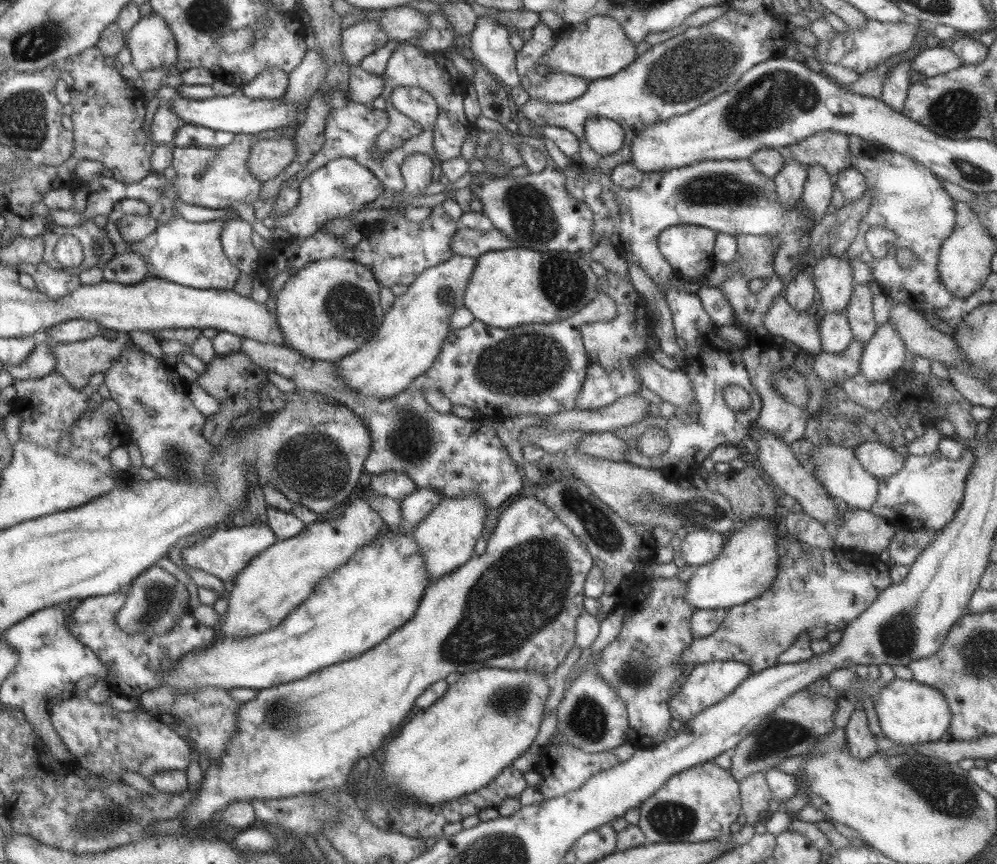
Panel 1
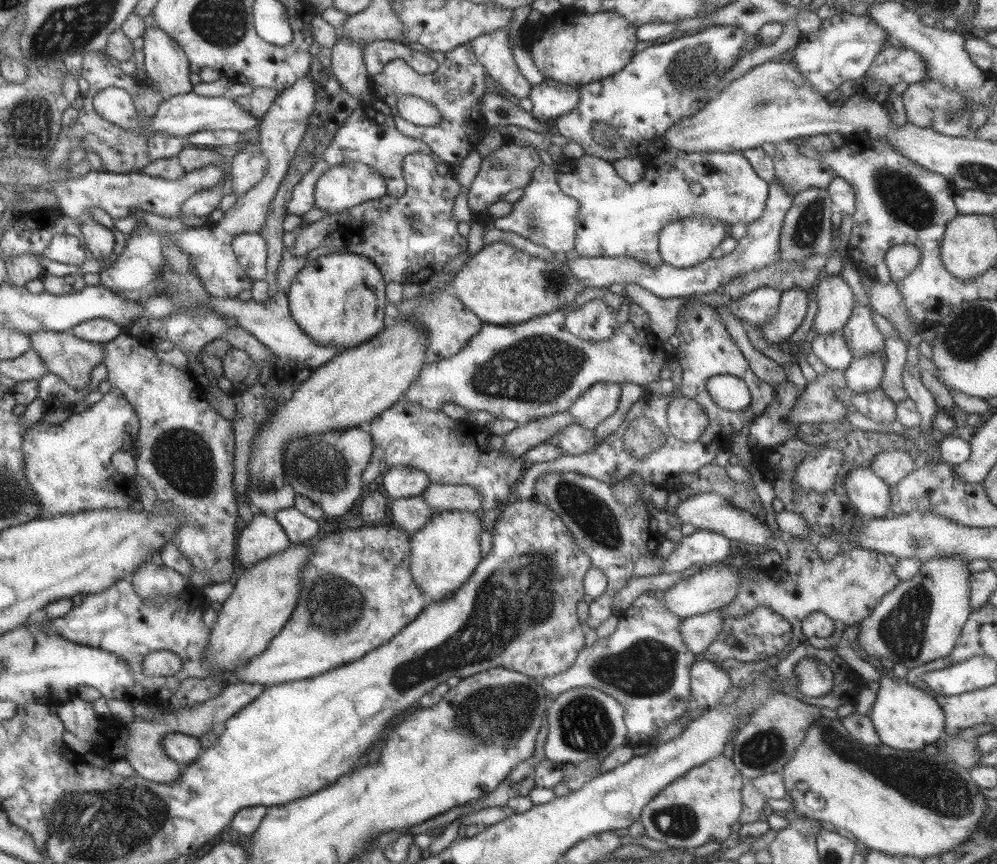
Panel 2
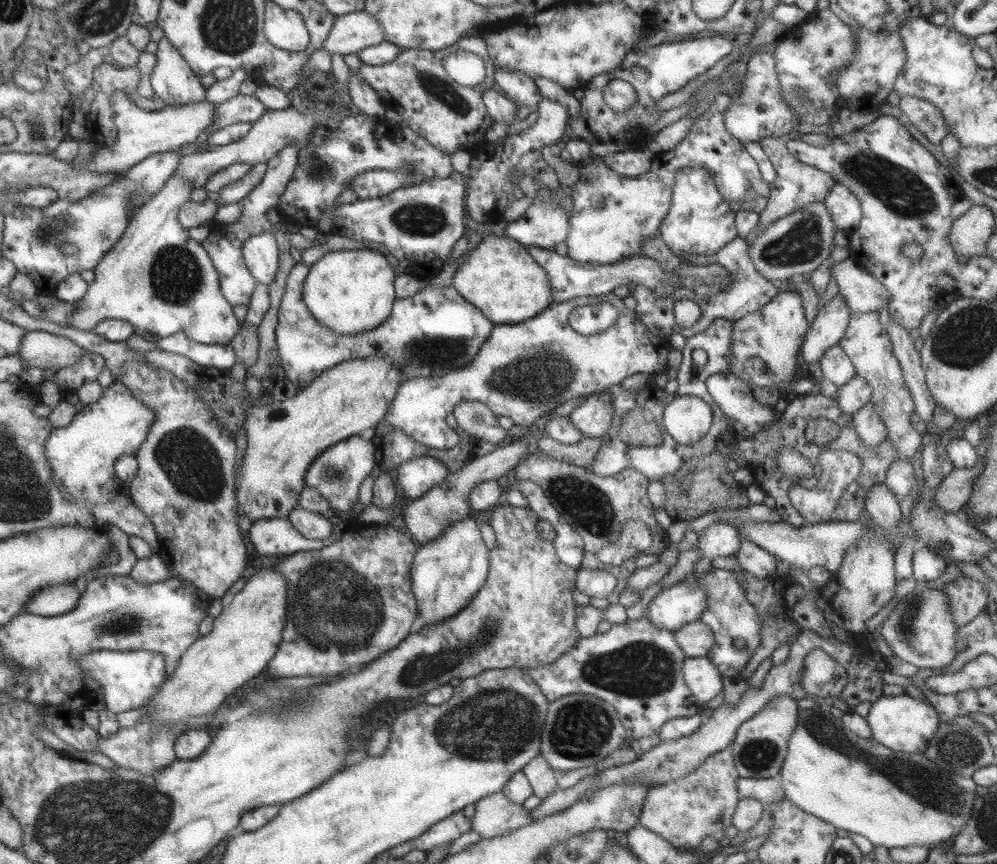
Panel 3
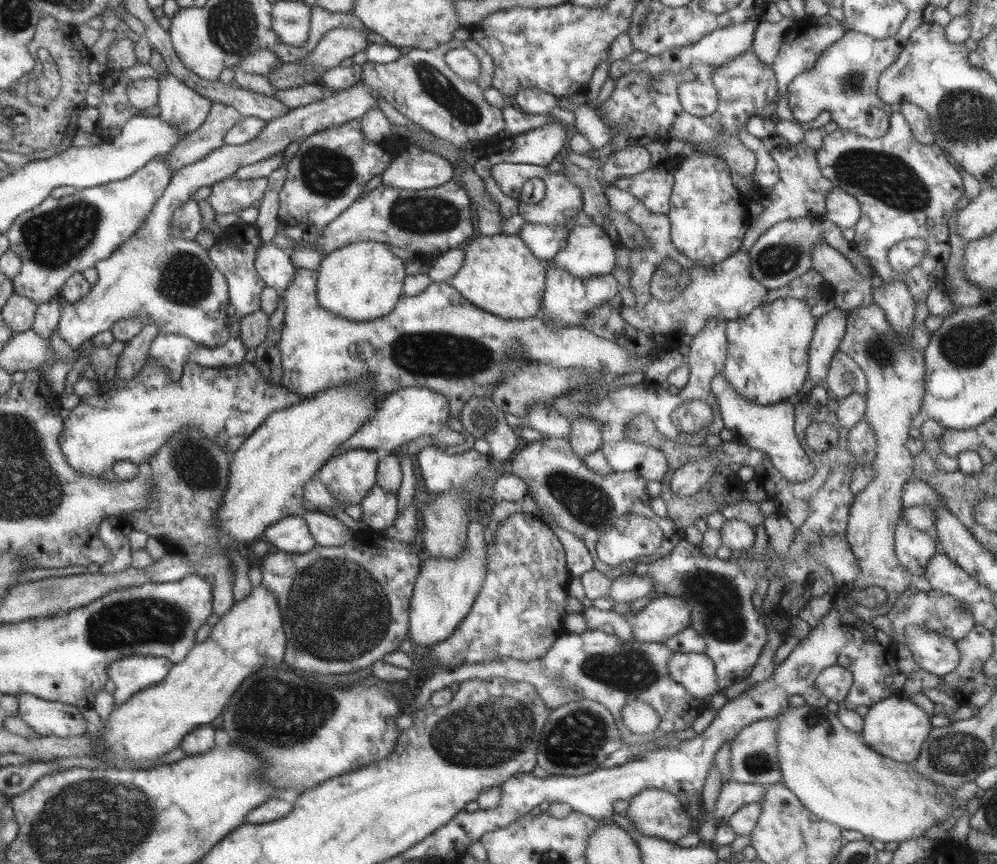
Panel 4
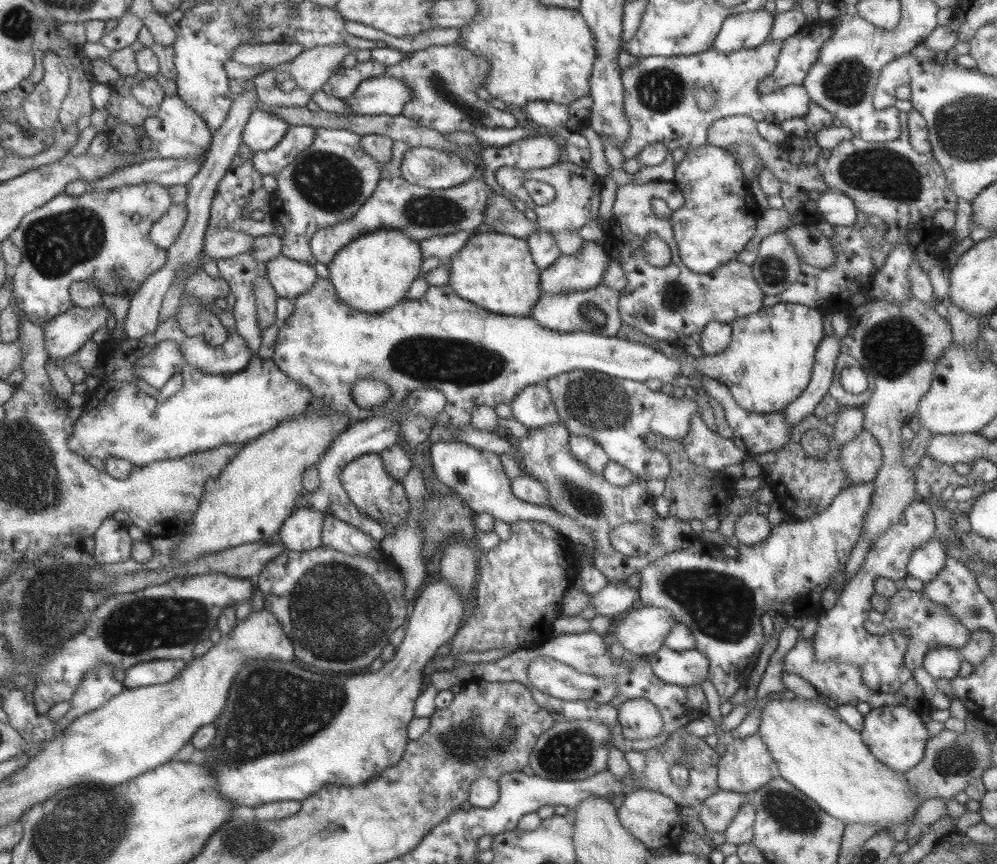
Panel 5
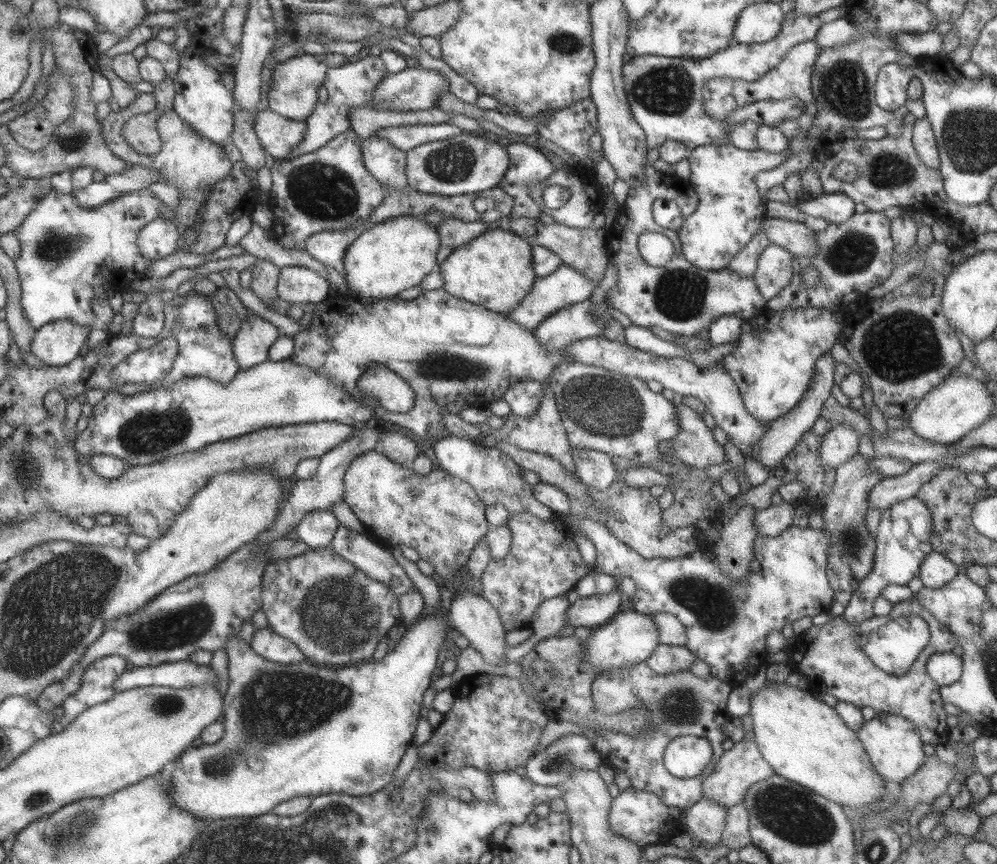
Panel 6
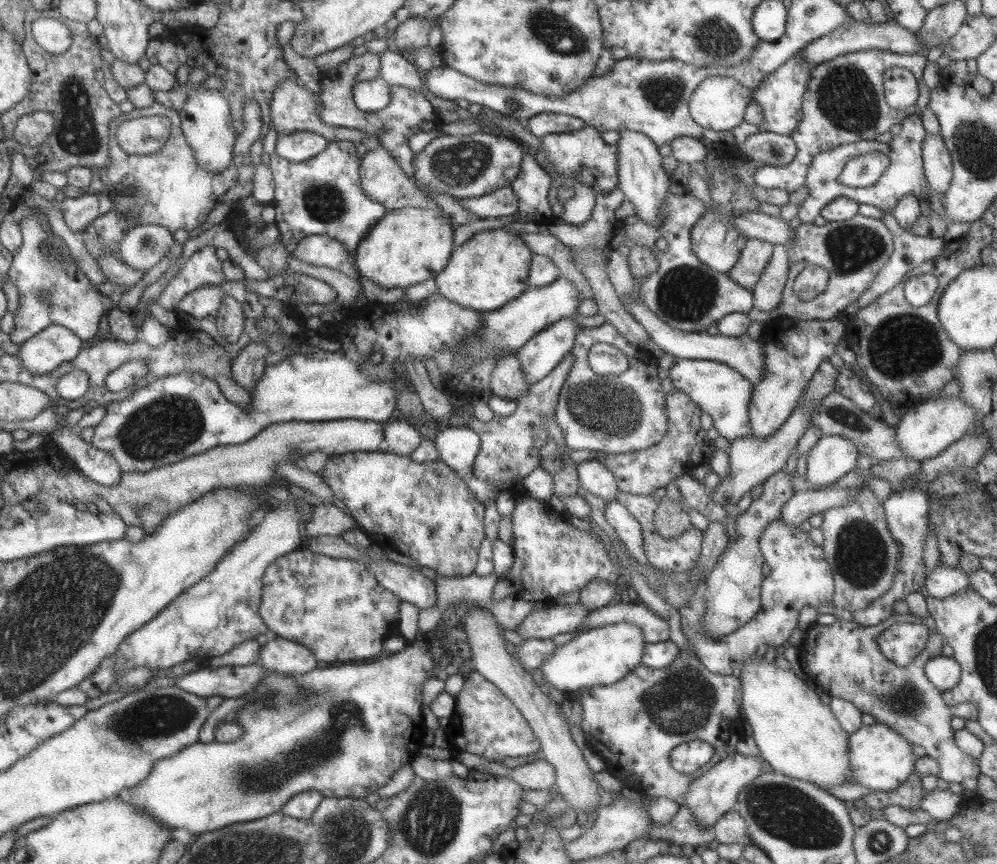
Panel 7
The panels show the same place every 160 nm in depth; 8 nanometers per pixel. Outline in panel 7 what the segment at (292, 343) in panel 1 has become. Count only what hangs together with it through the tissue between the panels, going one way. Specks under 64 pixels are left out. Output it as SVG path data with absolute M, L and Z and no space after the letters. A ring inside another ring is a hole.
M405 207L385 213L357 245L354 268L361 280L372 280L379 288L404 288L434 277L446 264L453 250L455 226L448 217L434 210Z

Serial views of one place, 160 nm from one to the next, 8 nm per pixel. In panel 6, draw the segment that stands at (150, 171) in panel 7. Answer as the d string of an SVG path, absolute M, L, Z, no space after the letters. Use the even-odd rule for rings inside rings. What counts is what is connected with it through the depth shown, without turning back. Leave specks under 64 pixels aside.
M165 110L165 114L161 114L157 118L157 133L161 138L160 152L155 155L140 155L139 152L127 152L127 148L113 148L113 140L111 134L103 130L103 138L111 152L115 152L116 156L123 156L123 161L127 161L130 165L143 165L149 170L155 170L162 176L162 180L175 185L181 190L181 198L179 204L173 210L173 222L181 229L189 228L196 223L197 212L201 208L200 204L205 202L209 194L209 190L213 188L216 182L226 179L230 173L231 163L227 159L224 150L211 144L209 139L197 134L195 130L191 130L191 126L187 126L185 122L179 119L179 116L171 110Z

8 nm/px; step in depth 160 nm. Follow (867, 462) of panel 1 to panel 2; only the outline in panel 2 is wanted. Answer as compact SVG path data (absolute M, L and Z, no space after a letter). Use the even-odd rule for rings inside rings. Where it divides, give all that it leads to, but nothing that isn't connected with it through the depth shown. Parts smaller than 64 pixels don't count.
M904 450L878 452L870 462L870 469L888 485L897 484L903 475L910 473L913 460Z

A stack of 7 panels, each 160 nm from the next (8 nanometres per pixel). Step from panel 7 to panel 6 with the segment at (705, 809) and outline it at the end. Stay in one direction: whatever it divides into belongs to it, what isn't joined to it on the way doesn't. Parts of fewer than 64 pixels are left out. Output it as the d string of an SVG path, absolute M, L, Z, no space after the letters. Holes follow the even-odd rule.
M751 732L743 735L741 740L734 742L729 750L722 752L715 768L707 775L707 778L701 783L702 798L715 801L720 805L729 808L734 804L742 802L747 789L760 780L767 780L774 774L769 763L761 756L755 739L753 740Z

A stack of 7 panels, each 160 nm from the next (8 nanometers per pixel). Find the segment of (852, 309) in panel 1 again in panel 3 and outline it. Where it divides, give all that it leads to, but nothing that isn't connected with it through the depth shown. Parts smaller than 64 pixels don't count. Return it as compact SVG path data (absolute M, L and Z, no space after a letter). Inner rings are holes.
M850 311L848 325L846 326L843 336L840 338L838 345L843 349L843 352L849 357L849 361L853 364L856 374L863 377L872 388L871 400L875 412L879 418L885 423L887 431L886 439L892 442L893 448L898 452L897 459L904 461L910 460L915 454L918 454L921 447L922 429L911 427L909 415L914 412L913 401L911 400L909 391L905 386L903 375L901 375L901 367L899 362L893 356L892 344L890 343L889 335L881 328L877 320L878 312L857 312Z

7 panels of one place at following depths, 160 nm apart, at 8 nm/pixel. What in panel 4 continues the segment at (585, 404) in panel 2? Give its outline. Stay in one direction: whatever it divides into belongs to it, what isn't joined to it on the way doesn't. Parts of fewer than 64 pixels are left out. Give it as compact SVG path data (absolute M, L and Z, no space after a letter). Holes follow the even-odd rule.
M583 416L575 417L570 420L570 427L571 432L567 441L577 456L600 448L602 434L596 420Z

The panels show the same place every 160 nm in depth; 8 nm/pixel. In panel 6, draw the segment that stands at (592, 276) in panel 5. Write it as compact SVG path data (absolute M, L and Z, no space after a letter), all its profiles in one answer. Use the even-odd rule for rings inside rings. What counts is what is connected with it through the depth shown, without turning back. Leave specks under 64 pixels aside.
M561 263L551 274L536 277L531 290L524 299L507 314L507 316L520 324L523 328L532 331L546 316L564 306L589 299L594 284L586 274L576 271L574 268Z

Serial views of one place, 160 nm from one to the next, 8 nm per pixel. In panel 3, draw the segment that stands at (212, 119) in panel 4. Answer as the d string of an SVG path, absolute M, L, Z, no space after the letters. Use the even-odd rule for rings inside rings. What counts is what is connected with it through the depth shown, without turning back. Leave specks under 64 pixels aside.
M238 94L236 97L233 96L233 98L229 98L222 104L213 104L213 108L215 108L213 125L203 135L199 136L193 144L207 144L206 134L211 134L211 132L229 124L237 122L253 123L267 110L253 95L243 96L243 94Z

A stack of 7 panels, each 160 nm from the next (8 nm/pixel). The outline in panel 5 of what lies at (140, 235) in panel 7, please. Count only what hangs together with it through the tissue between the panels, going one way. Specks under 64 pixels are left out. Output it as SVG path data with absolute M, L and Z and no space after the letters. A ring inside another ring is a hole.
M172 203L169 208L163 214L163 217L159 218L159 221L155 222L149 230L149 240L155 243L155 246L159 248L169 248L172 242L175 242L183 224L187 217L187 209L184 203Z

